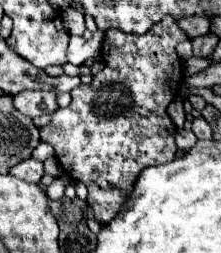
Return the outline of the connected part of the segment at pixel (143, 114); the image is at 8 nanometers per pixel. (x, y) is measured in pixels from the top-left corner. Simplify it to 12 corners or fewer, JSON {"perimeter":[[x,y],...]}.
{"perimeter":[[165,16],[109,28],[105,68],[41,128],[99,224],[175,158],[183,84]]}

